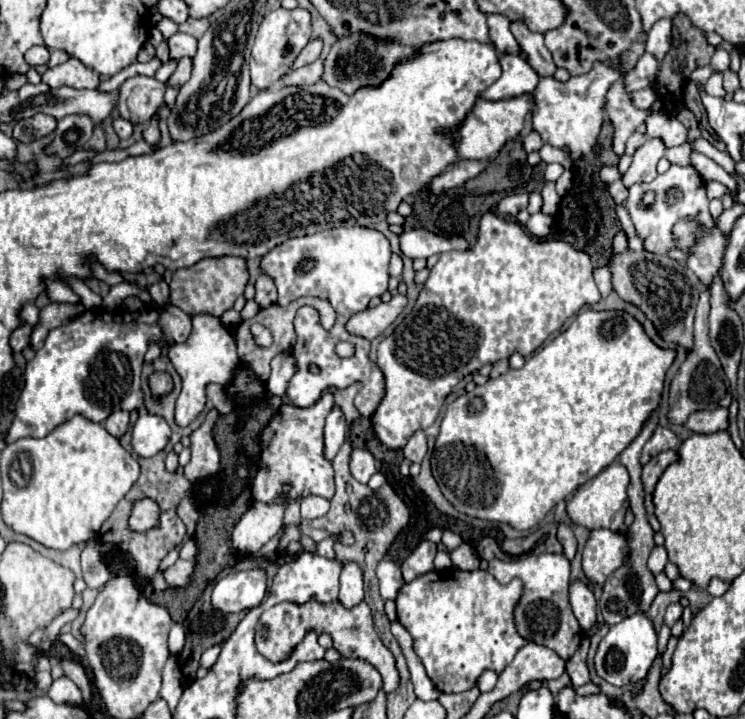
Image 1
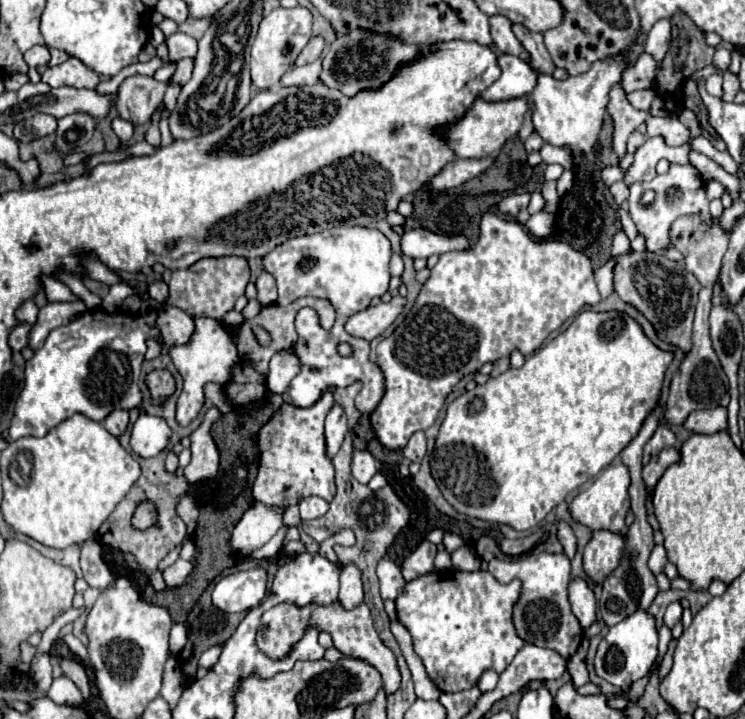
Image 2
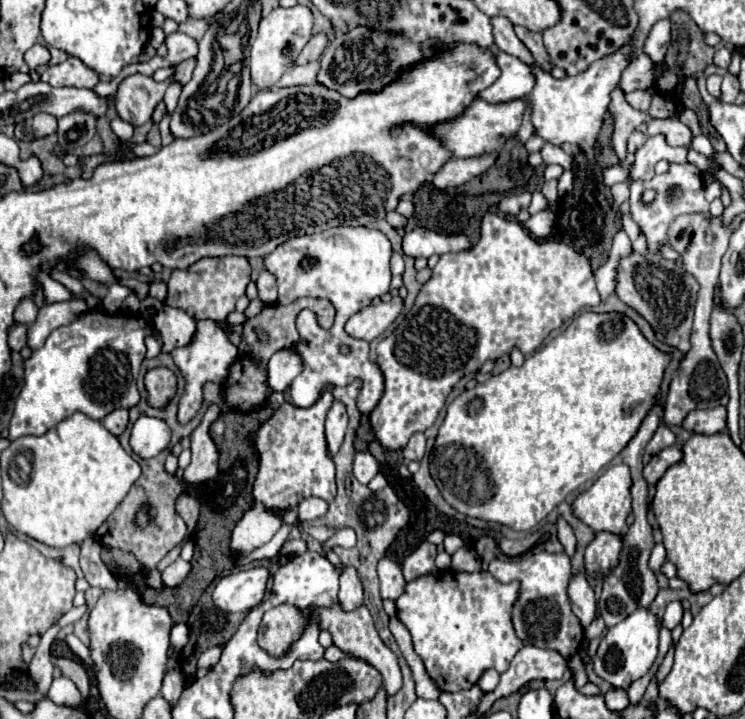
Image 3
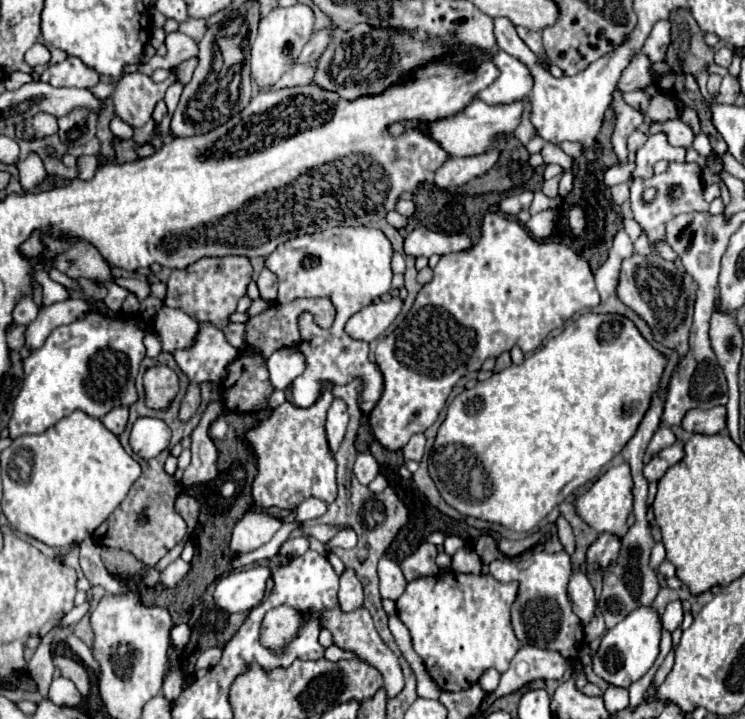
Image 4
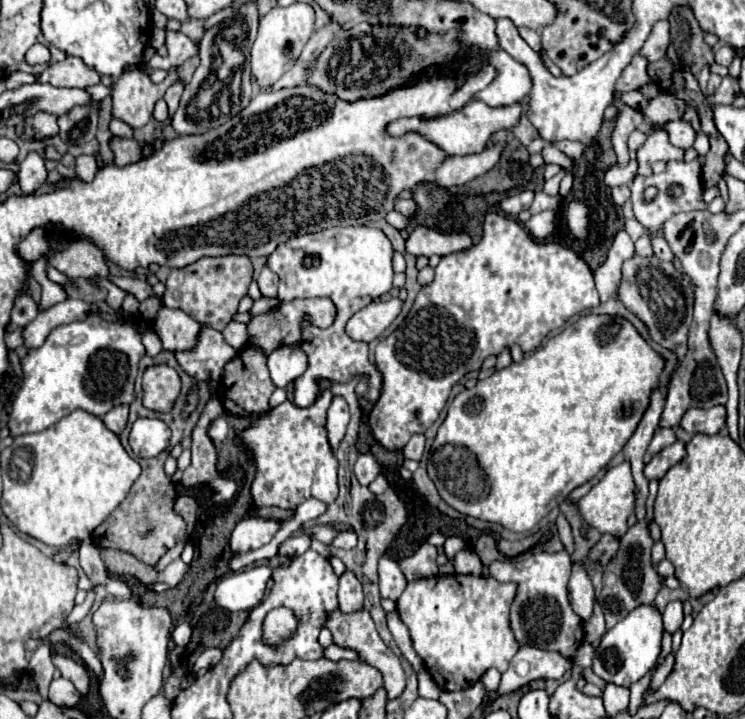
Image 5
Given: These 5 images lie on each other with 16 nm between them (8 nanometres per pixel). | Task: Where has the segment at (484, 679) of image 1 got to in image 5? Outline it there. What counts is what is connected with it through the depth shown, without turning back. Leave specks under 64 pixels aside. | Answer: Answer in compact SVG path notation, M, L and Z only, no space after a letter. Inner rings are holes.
M490 668L488 672L484 672L484 676L480 678L480 682L484 684L486 690L496 690L500 684L500 672L496 668Z

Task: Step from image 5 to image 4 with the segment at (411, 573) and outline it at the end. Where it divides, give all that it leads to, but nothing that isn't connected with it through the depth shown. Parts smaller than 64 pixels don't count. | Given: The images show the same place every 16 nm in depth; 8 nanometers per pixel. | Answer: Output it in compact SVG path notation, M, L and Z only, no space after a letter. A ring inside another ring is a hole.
M424 542L414 554L404 558L404 562L402 562L404 578L410 582L420 576L430 576L432 572L438 572L434 558L436 558L436 546L430 542Z

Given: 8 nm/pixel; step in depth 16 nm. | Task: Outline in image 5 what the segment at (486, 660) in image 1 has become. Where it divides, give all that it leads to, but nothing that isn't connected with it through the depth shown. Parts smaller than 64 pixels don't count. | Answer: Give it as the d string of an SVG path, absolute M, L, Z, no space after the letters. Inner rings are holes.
M438 574L408 582L396 606L408 626L414 650L424 660L428 674L442 690L464 690L480 680L488 668L506 672L520 648L510 628L510 604L516 582L502 584L492 576Z

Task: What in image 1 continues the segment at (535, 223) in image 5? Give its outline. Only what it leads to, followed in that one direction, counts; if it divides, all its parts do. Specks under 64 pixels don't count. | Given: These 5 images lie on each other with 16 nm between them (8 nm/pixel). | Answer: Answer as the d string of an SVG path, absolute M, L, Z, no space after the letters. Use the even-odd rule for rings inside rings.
M542 212L532 214L532 216L528 218L528 222L526 222L528 232L530 232L532 236L536 236L536 238L548 236L548 234L550 234L550 226L552 226L552 216L546 216L546 214L542 214Z

